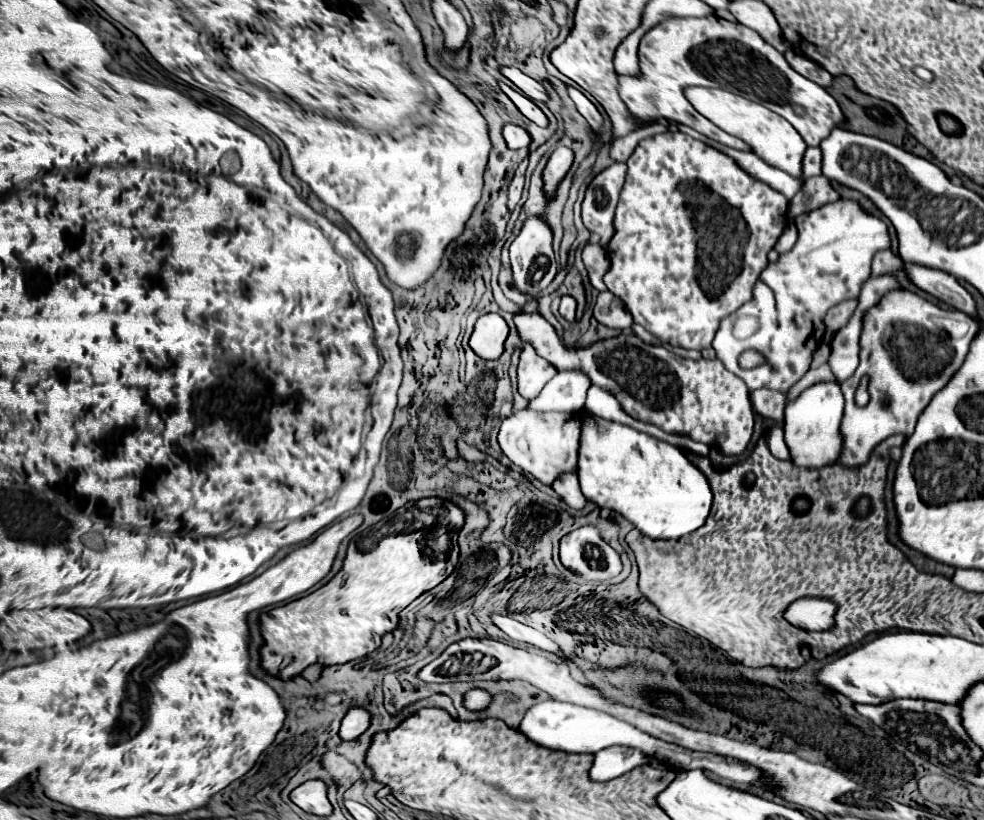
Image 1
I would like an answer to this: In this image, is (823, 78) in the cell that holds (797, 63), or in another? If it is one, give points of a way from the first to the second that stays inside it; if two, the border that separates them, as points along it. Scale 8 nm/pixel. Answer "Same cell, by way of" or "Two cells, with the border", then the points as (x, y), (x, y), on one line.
Same cell, by way of (812, 67)

